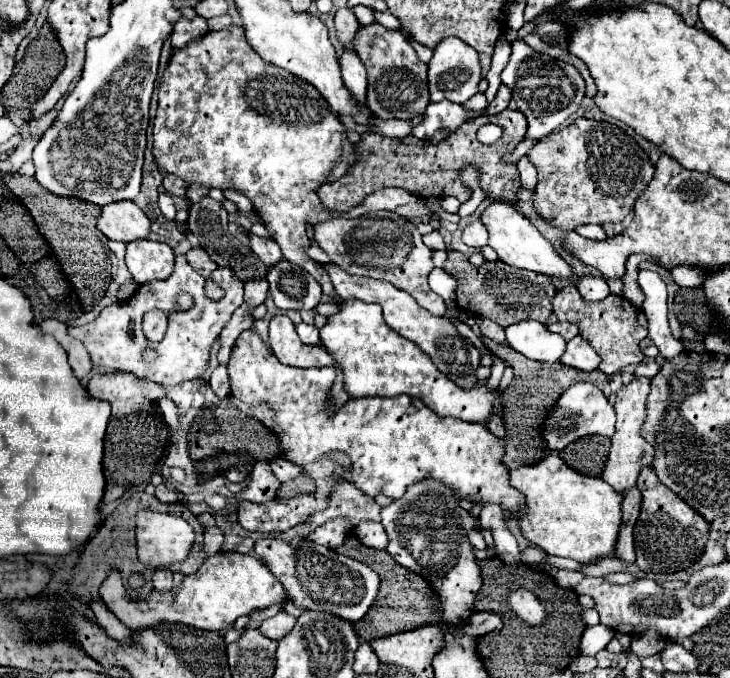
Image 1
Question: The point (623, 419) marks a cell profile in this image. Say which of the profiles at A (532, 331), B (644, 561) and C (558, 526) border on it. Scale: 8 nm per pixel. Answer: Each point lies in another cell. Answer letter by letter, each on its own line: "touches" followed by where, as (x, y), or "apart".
A: apart
B: touches (639, 473)
C: touches (610, 486)

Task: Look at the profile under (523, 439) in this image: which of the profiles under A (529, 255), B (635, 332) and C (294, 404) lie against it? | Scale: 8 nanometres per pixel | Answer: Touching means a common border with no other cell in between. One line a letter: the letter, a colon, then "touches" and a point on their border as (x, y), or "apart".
A: apart
B: touches (603, 373)
C: touches (503, 453)

